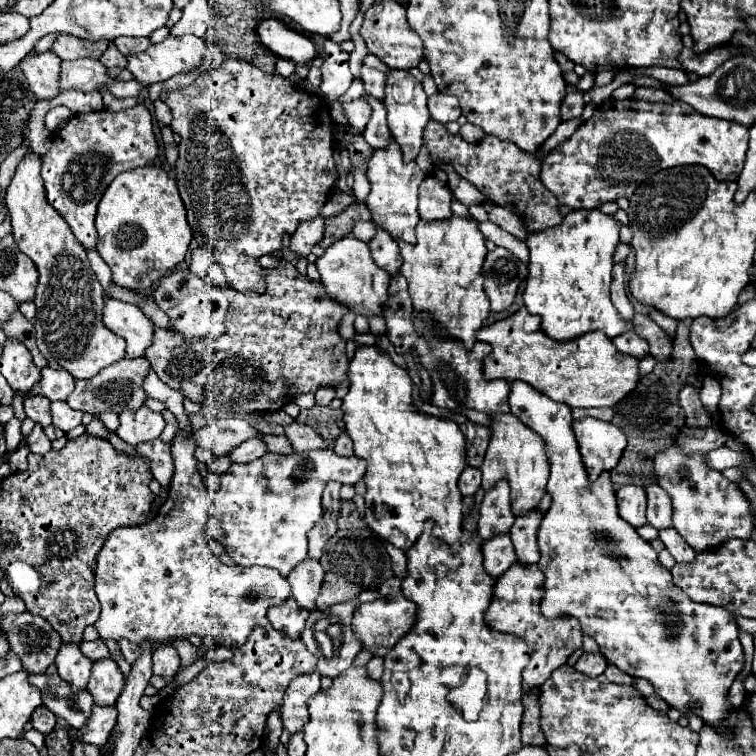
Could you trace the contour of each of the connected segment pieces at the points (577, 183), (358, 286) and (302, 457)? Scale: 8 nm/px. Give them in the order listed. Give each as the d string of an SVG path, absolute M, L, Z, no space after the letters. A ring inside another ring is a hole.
M612 98L595 107L593 117L579 125L579 129L563 143L559 143L543 161L541 161L541 183L557 197L561 205L573 209L595 209L601 203L615 201L617 197L631 197L635 187L655 175L661 169L677 165L703 165L719 181L737 181L745 163L749 143L749 129L701 115L680 101L667 103L649 103L633 98L614 101Z
M347 235L345 239L339 239L333 243L329 249L325 249L325 255L317 259L315 263L321 283L325 285L325 291L331 299L337 303L343 303L347 309L355 311L357 315L371 317L371 315L381 315L383 307L387 303L387 289L389 289L389 273L379 269L373 259L369 245L355 239L353 235Z
M305 451L293 455L267 453L263 459L251 463L231 463L229 471L221 475L221 485L209 507L209 521L206 533L217 543L221 543L227 555L243 567L263 565L277 569L283 577L291 573L307 557L307 531L321 519L322 493L327 481L335 479L341 483L357 483L365 475L365 463L359 457L341 457L335 451Z

